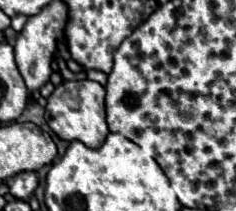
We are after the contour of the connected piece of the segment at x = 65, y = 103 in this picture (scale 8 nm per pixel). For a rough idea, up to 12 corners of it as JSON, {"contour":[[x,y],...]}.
{"contour":[[65,81],[45,121],[63,141],[97,149],[109,135],[105,87]]}

